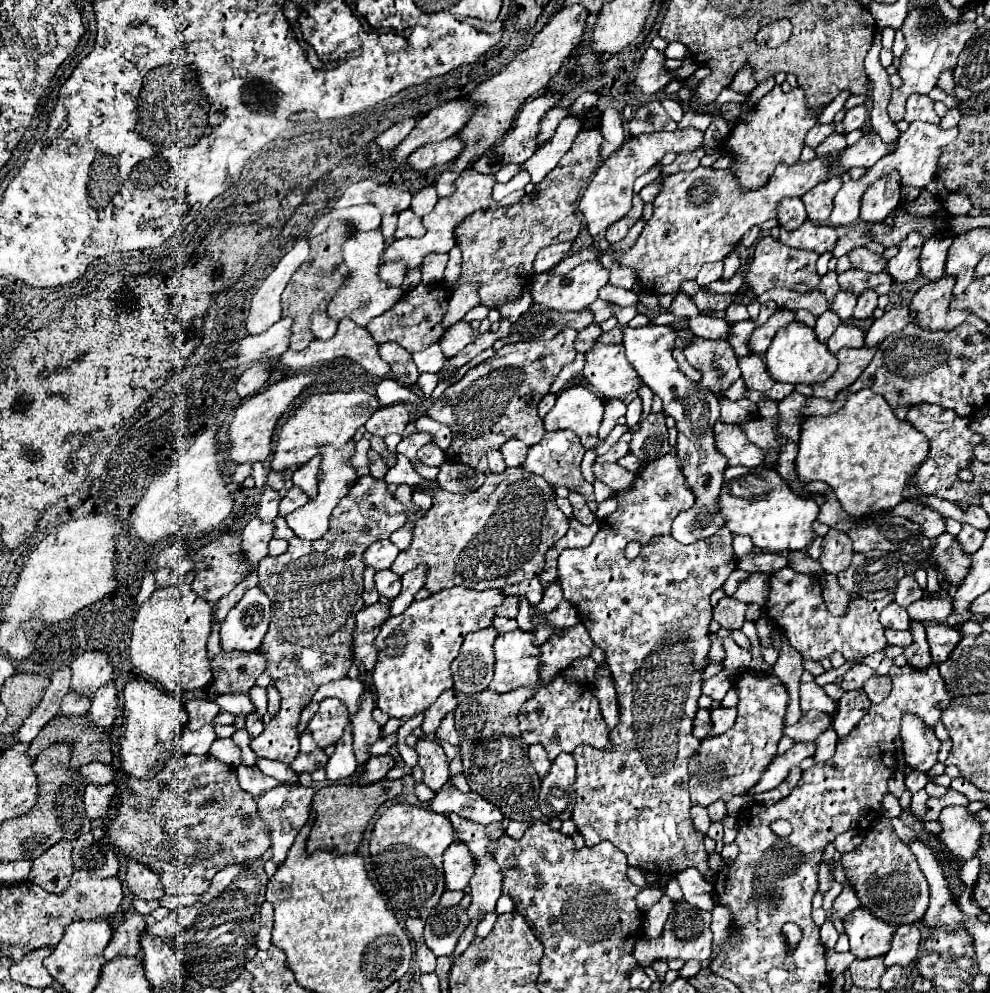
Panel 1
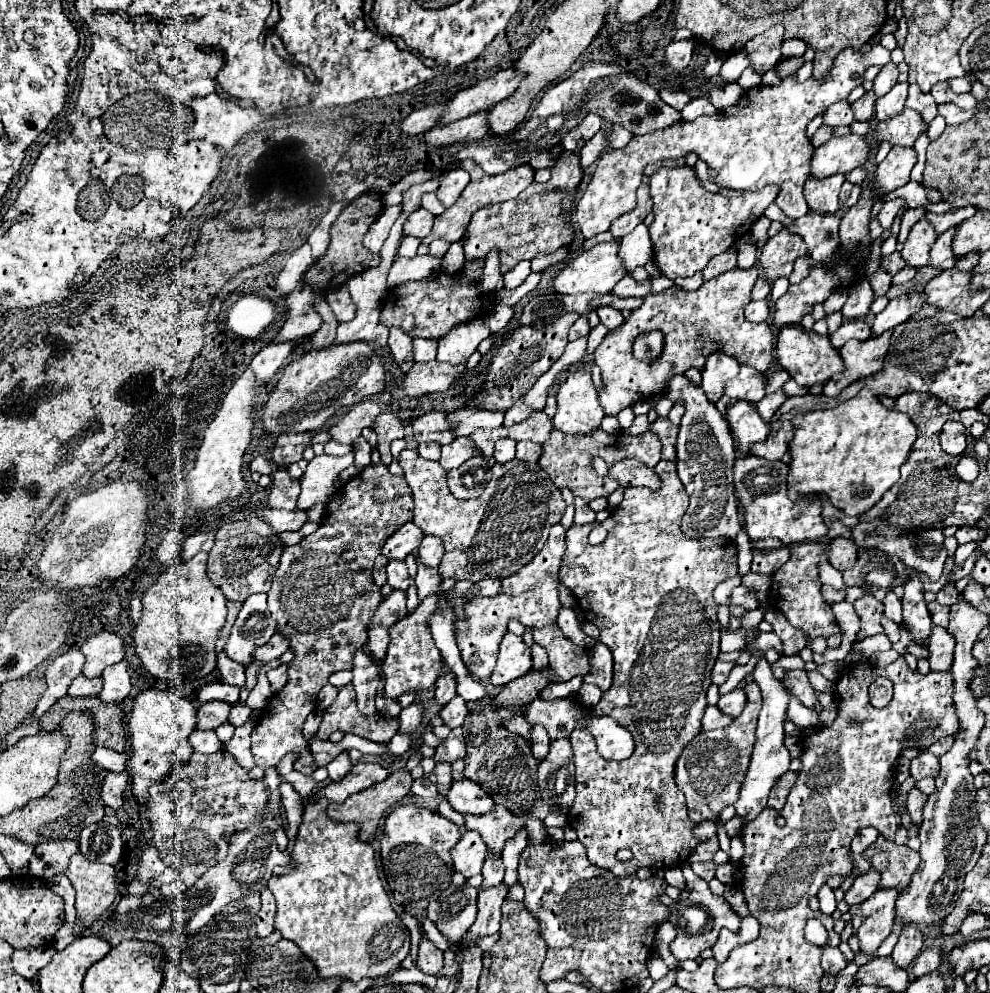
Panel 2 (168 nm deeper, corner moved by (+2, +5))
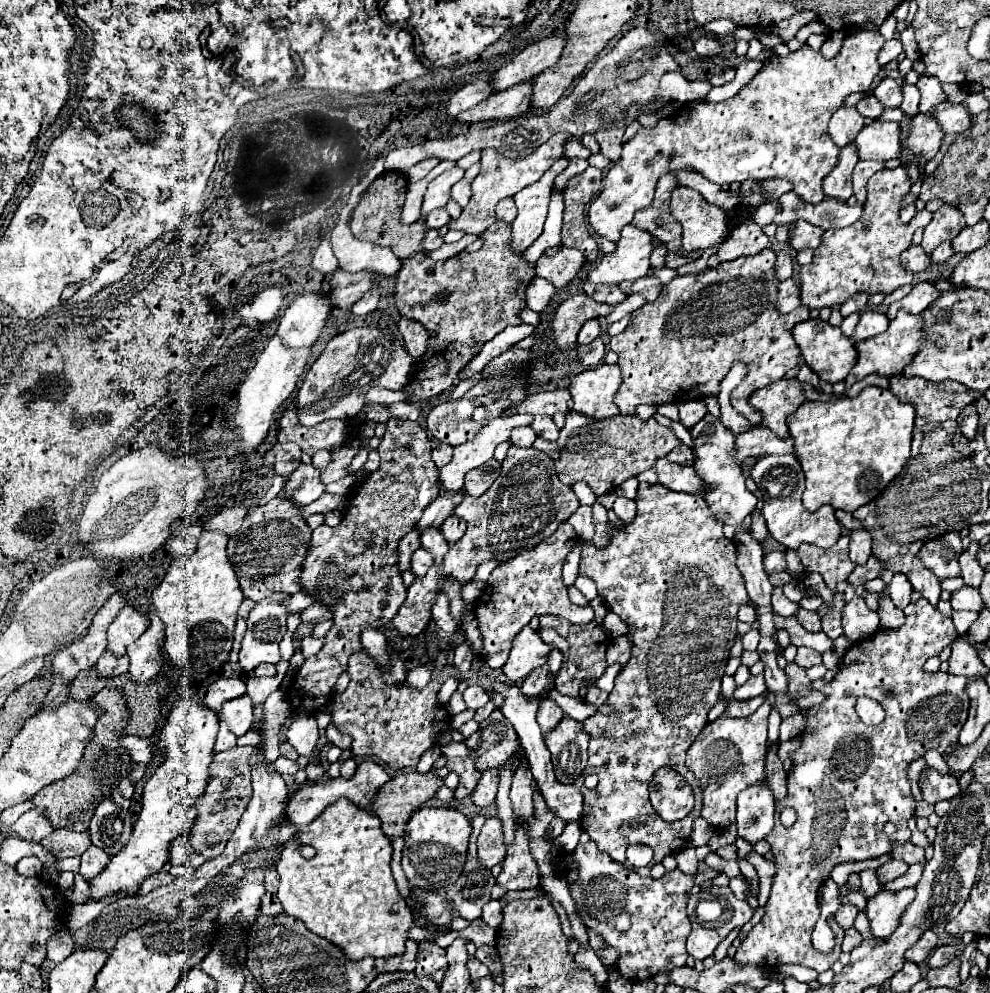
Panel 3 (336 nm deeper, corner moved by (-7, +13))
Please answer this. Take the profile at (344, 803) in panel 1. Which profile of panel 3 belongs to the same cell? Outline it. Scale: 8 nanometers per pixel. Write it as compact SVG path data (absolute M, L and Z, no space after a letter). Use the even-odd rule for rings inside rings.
M403 772L403 774L399 774L399 776L395 776L393 780L389 780L389 782L383 786L383 790L377 794L377 800L373 802L373 812L381 818L383 834L387 834L389 838L403 836L411 814L413 814L415 810L419 810L429 798L433 798L441 786L443 786L443 778L439 778L439 776L433 774L433 772L427 772L427 774Z

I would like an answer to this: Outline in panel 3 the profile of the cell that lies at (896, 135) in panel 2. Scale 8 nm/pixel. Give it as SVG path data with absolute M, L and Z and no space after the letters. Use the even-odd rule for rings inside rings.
M943 102L933 108L933 114L935 114L937 122L943 126L945 134L951 134L951 132L961 134L973 126L973 116L969 114L969 110L963 104Z

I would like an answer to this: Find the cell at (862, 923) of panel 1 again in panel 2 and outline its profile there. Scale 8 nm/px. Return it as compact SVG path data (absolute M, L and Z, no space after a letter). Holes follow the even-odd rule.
M878 890L872 898L864 900L860 906L850 906L852 916L860 916L862 924L856 930L856 938L860 942L860 950L864 954L876 954L878 946L886 940L892 930L896 912L894 890Z

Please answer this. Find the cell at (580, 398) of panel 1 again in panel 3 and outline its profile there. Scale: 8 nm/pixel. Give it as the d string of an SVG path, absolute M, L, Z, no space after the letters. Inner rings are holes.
M601 364L595 370L585 370L571 380L571 396L575 410L591 418L611 418L619 414L615 394L621 386L621 368L617 364Z

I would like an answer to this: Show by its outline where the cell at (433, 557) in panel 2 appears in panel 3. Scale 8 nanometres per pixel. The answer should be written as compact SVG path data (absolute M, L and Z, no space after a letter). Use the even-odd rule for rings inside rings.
M449 516L441 524L441 532L449 544L455 544L465 534L465 528L467 528L467 522L463 522L463 518L457 518L457 516Z

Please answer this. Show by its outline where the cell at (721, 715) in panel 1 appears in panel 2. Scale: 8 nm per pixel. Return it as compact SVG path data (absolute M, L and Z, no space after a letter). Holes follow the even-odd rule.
M736 688L736 690L732 690L732 692L724 694L724 696L720 696L720 700L718 700L720 712L722 714L728 714L732 718L736 718L742 712L744 704L746 704L746 694L740 688Z

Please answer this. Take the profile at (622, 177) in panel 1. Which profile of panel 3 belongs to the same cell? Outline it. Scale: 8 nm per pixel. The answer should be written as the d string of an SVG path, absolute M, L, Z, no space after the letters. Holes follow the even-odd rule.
M857 32L847 34L843 40L841 52L827 60L821 52L805 46L797 52L789 52L787 56L773 56L763 60L763 68L757 76L735 96L725 102L707 102L707 100L693 100L681 104L681 108L659 122L655 130L641 128L635 138L623 144L623 156L617 164L611 166L605 178L603 192L591 202L589 208L589 224L593 226L595 234L619 242L621 228L631 224L637 210L643 210L651 204L657 180L663 174L673 170L693 170L703 174L707 180L715 184L731 184L731 182L745 182L749 178L787 178L793 184L793 192L799 194L805 202L817 204L825 198L823 192L823 178L835 168L839 160L841 148L829 138L827 124L833 112L837 112L845 98L853 92L867 92L871 88L873 78L879 72L877 54L885 38L879 32Z

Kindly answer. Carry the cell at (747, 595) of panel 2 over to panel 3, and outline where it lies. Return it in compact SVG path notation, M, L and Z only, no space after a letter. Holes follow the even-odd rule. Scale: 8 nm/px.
M769 552L765 554L765 570L767 574L775 574L775 572L785 572L787 562L785 562L785 552Z

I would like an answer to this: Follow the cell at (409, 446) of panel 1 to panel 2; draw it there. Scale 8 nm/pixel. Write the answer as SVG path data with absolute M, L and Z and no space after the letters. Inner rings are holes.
M428 412L420 416L412 426L414 426L414 438L418 442L440 442L440 444L450 444L454 436L450 434L446 422L444 422L444 412Z

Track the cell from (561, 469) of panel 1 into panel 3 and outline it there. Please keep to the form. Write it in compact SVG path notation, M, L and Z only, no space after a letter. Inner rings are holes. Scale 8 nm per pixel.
M571 410L567 414L565 428L559 434L557 446L561 450L559 462L555 462L557 476L563 484L573 486L585 480L597 496L613 492L627 478L639 476L655 464L655 460L665 458L673 448L681 446L681 440L667 426L661 426L653 416L641 420L639 416L615 416L605 420L595 420L585 414Z

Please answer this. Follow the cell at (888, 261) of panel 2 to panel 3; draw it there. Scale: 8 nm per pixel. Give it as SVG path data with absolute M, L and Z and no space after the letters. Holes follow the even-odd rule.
M909 246L901 254L901 264L911 272L921 272L931 266L931 254L927 254L921 246Z

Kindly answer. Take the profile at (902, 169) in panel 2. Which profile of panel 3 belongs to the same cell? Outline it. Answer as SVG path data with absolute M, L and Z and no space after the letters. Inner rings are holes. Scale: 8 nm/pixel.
M931 112L925 114L917 114L913 118L913 126L911 126L911 136L907 138L907 146L909 150L919 158L925 156L927 160L931 160L941 146L943 140L943 130L939 126L939 122L935 120L935 116Z

